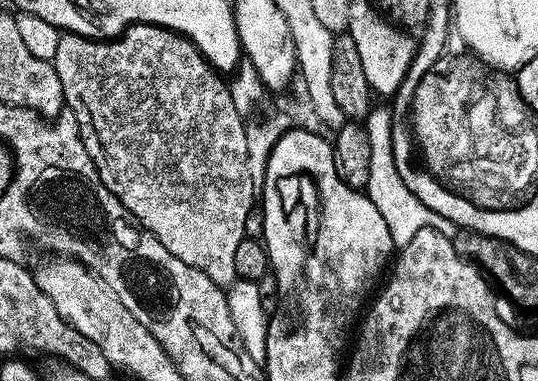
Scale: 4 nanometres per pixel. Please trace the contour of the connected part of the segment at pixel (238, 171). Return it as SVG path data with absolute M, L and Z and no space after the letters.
M135 23L132 27L126 28L122 34L117 35L115 39L107 41L87 39L71 33L61 34L58 41L58 53L54 53L50 62L56 68L58 81L62 81L62 93L67 110L72 111L78 121L80 138L84 140L90 157L96 162L96 167L100 171L100 181L104 187L110 189L110 193L122 196L123 202L127 204L142 202L144 195L140 191L125 193L124 186L152 186L152 192L148 195L148 199L152 203L141 205L141 215L140 219L138 218L139 226L148 233L160 231L159 241L179 262L184 262L189 268L195 268L197 272L203 272L210 281L216 283L220 288L231 287L233 283L237 282L234 273L234 253L238 250L238 241L242 241L246 237L247 231L244 230L248 227L248 214L252 211L254 192L251 187L249 170L246 169L246 121L234 109L229 84L213 70L208 60L201 55L190 40L184 38L183 35L177 35L174 31L169 31L167 27L159 27L153 23Z

